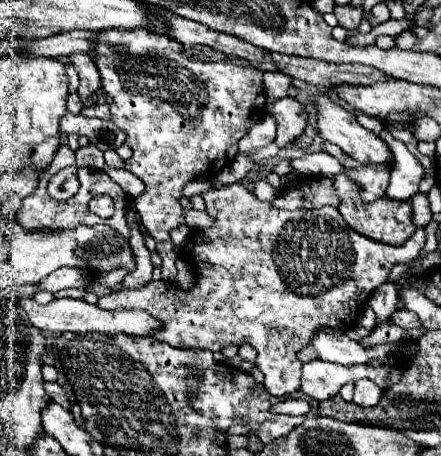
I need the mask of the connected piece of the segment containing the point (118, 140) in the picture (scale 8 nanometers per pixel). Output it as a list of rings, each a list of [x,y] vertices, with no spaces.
[[[73,113],[63,115],[59,129],[67,135],[71,133],[85,135],[91,141],[91,145],[99,147],[101,151],[117,149],[125,141],[125,133],[119,127],[115,127],[115,123],[103,119],[87,119],[83,115],[73,115]]]

